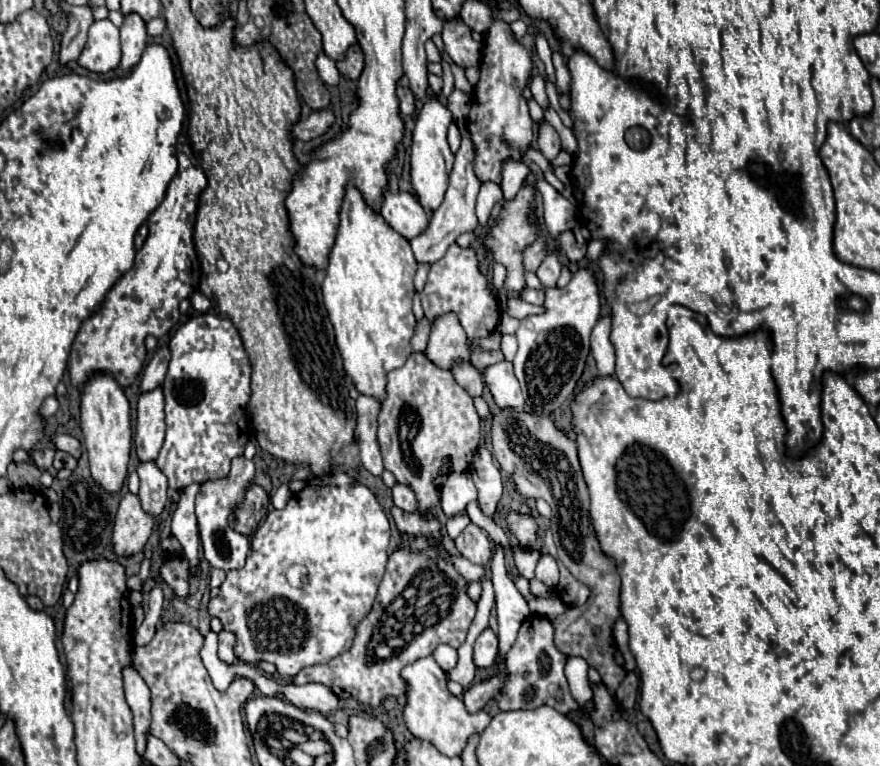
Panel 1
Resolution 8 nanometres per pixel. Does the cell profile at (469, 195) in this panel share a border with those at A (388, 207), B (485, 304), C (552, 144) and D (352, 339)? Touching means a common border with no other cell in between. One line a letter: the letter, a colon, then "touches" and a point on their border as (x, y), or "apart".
A: touches (424, 231)
B: touches (444, 253)
C: apart
D: touches (412, 253)

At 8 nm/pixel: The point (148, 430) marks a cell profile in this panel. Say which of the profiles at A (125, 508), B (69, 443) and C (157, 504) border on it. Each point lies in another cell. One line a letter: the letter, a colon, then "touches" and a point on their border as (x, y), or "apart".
A: apart
B: apart
C: touches (147, 461)

